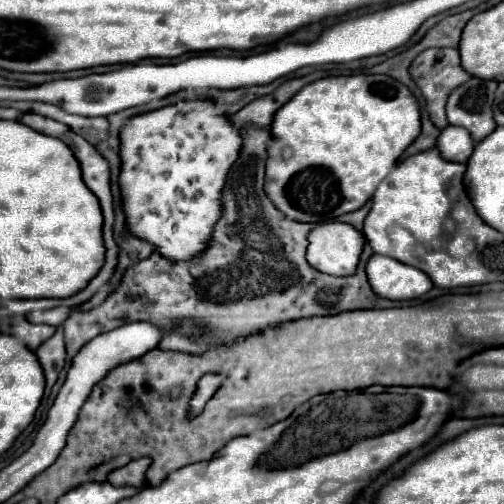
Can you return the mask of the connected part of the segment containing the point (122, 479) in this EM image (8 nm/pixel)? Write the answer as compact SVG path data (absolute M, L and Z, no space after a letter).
M142 457L138 461L130 461L126 467L120 467L120 471L114 471L108 475L108 483L112 485L130 485L130 487L140 487L146 483L144 473L150 467L150 459Z

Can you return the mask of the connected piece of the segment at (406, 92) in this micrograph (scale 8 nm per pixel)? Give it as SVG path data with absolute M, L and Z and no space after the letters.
M340 75L340 77L326 77L326 79L318 79L306 87L302 87L302 91L298 91L298 95L294 95L294 99L290 99L290 103L286 103L286 107L280 107L278 115L274 115L274 123L272 123L272 141L268 143L268 161L266 161L266 183L264 183L264 191L266 195L270 195L270 199L274 201L274 205L288 215L290 219L296 221L306 221L306 223L324 223L324 221L332 221L344 213L356 211L360 209L376 191L378 183L392 171L392 167L396 165L396 161L400 159L400 155L406 151L406 147L420 135L420 107L418 107L418 99L412 95L412 91L402 85L400 81L388 77L388 75Z

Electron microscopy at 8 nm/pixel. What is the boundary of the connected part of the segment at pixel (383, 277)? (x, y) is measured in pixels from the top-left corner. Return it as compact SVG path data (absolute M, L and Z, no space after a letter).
M372 255L366 273L374 293L392 301L418 299L432 289L432 281L424 271L384 255Z

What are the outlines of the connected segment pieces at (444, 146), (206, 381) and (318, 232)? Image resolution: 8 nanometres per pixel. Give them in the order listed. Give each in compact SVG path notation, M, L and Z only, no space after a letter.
M448 125L446 129L442 129L436 147L442 151L442 155L446 155L446 159L466 163L474 151L474 139L464 127Z
M204 375L202 377L202 381L198 383L198 391L194 393L194 397L192 397L192 405L190 405L190 413L192 415L198 415L202 409L204 409L204 405L206 405L206 401L216 393L216 389L220 387L220 383L222 383L222 377L220 375Z
M324 223L310 231L308 263L328 275L354 275L360 253L364 249L364 235L348 223Z

